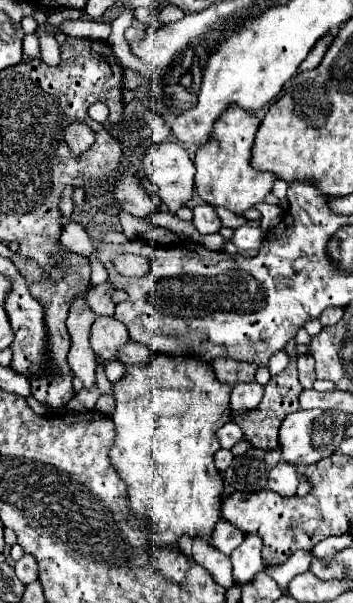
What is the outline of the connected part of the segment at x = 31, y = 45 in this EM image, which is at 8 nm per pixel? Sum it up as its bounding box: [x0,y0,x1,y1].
[24,34,40,58]

